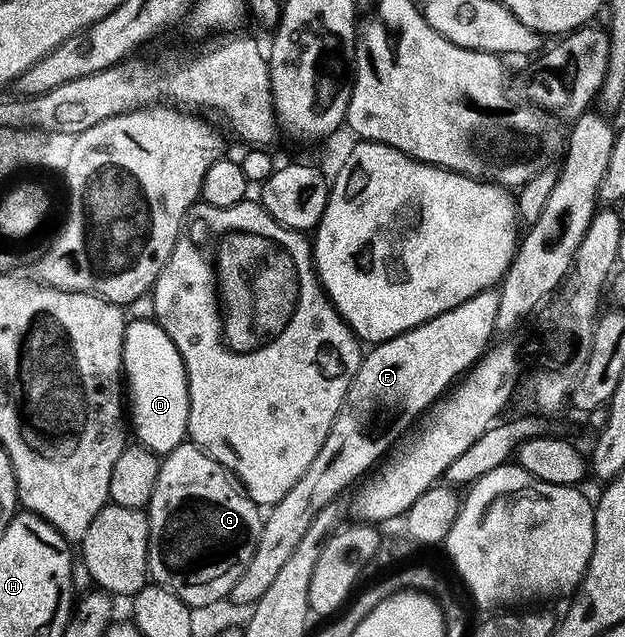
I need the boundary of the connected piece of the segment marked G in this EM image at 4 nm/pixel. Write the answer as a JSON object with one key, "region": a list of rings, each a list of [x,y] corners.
{"region":[[[183,440],[173,452],[161,459],[148,517],[148,568],[153,585],[163,586],[168,592],[180,596],[186,606],[193,607],[230,597],[233,586],[244,576],[244,570],[256,552],[264,514],[240,489],[229,470],[225,470],[211,454],[205,454],[193,442]]]}

